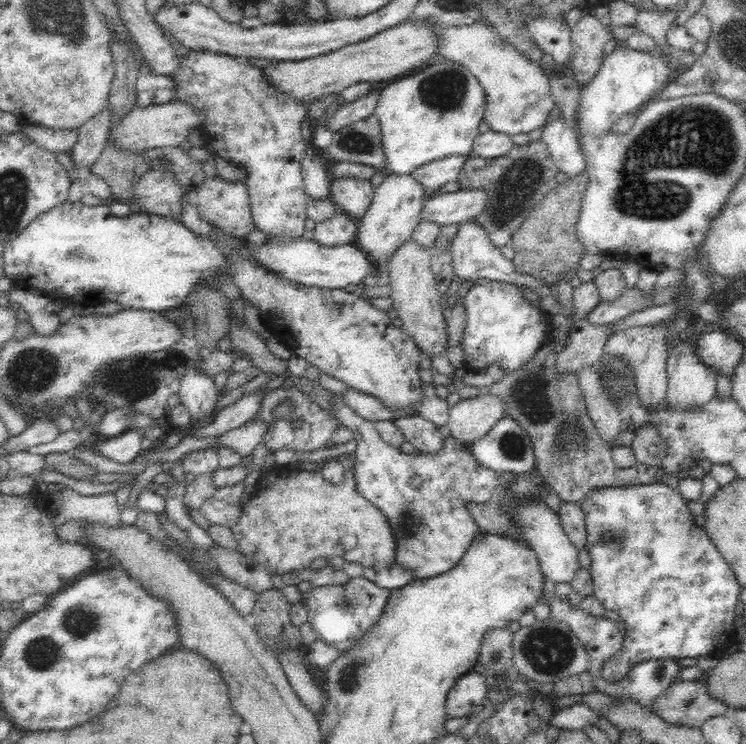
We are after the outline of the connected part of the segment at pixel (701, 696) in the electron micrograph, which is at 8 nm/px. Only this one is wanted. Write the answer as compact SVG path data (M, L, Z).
M678 680L655 699L648 710L666 723L699 728L708 718L724 715L728 705L709 694L707 684Z

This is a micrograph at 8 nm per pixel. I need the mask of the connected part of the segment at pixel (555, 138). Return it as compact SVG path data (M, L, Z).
M560 118L544 124L542 140L546 143L554 162L568 178L581 176L585 158L575 134Z

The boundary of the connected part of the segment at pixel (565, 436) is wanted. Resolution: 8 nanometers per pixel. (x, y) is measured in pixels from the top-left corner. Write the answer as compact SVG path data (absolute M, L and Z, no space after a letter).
M543 364L532 365L529 369L526 365L522 365L519 369L507 372L502 379L491 384L485 391L501 400L507 416L518 422L530 435L532 447L534 447L534 457L536 457L537 472L541 474L544 483L556 491L562 501L578 503L581 506L581 500L585 494L590 490L596 490L596 488L662 484L661 477L670 477L668 473L664 473L658 467L638 462L629 468L616 467L610 454L612 448L604 442L592 419L588 416L579 381L572 372L560 373L554 365L552 368L544 367Z

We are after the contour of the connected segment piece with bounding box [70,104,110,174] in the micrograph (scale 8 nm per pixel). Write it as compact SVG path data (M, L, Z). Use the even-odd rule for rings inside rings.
M109 104L77 128L77 141L70 150L70 156L80 174L84 174L84 168L88 170L98 160L109 137L108 132L110 132Z

